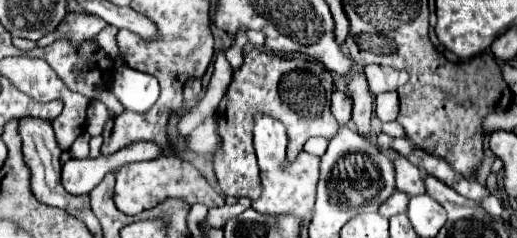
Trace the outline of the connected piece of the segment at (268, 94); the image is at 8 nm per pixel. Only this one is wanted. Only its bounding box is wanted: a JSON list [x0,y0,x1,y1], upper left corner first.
[213,49,353,199]

